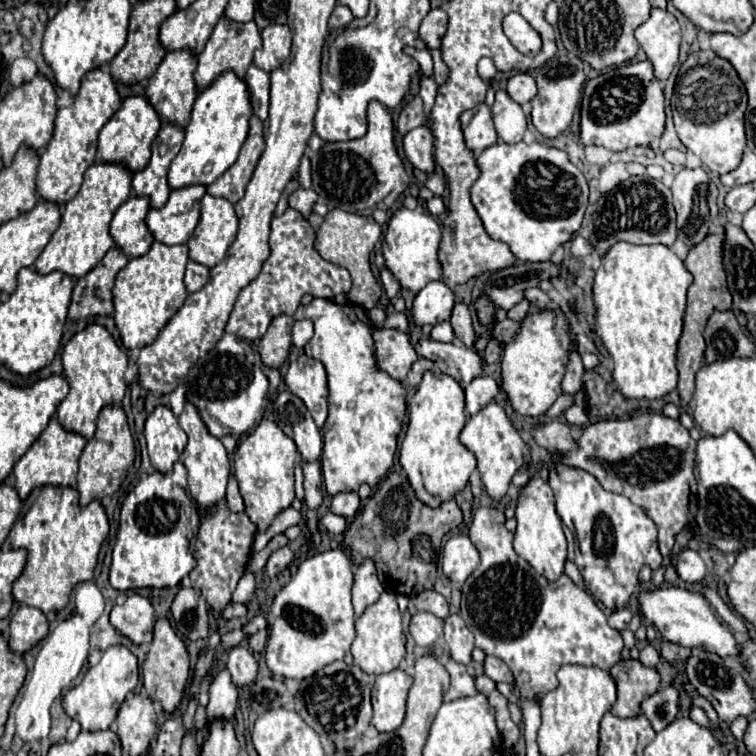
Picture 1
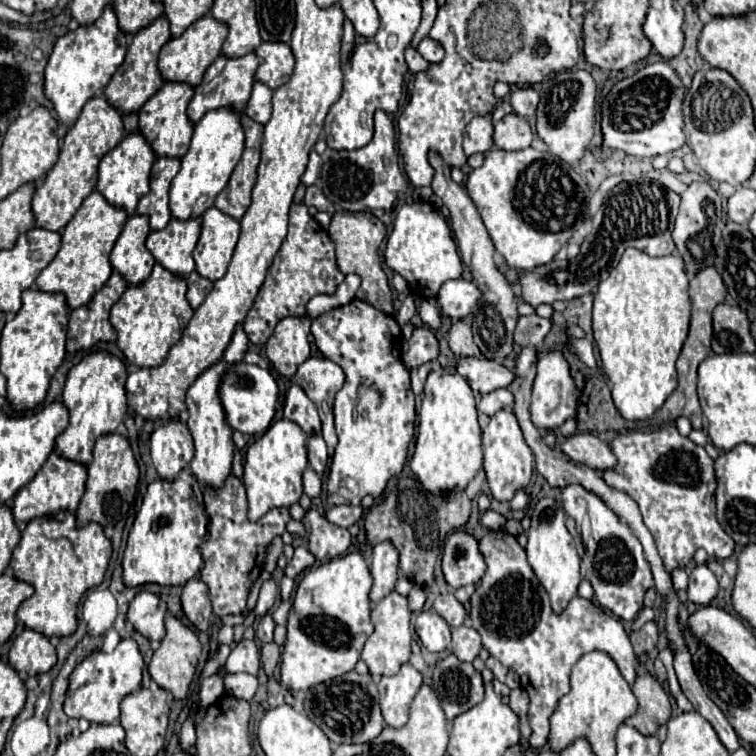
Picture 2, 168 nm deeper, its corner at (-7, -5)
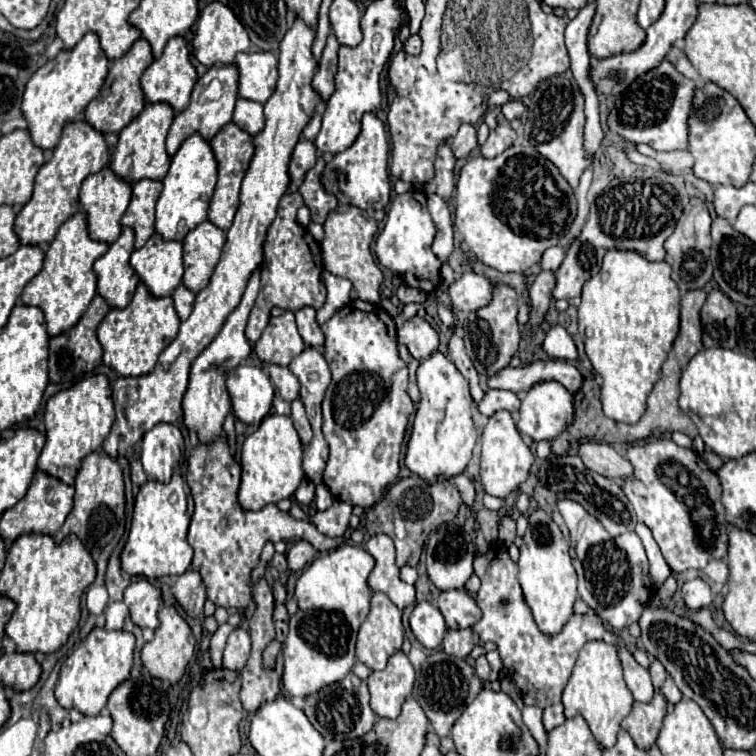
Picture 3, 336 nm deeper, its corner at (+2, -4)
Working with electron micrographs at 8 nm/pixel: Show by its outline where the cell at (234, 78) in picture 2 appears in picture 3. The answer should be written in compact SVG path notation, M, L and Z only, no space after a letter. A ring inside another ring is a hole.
M215 64L213 68L209 68L205 72L205 76L195 84L193 88L193 94L191 94L191 102L187 106L187 110L175 114L175 120L171 124L171 130L167 134L167 154L173 156L179 146L193 134L201 134L205 140L211 140L225 124L231 122L231 116L233 116L233 108L235 108L235 102L237 102L237 84L239 84L239 72L237 68L231 64L231 66L223 66L223 64ZM217 80L221 82L221 96L217 100L203 100L203 92L207 90L207 86Z

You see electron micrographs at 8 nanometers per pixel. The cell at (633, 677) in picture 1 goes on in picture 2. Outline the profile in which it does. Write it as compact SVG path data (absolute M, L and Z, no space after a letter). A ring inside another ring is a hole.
M650 673L636 677L632 693L638 701L638 711L624 723L636 727L642 735L654 735L662 723L670 719L670 701L662 683Z

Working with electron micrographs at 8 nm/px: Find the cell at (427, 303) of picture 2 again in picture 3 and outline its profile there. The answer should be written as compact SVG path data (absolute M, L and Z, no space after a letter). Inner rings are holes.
M407 304L407 306L403 308L403 312L394 318L397 328L401 327L401 324L403 324L405 320L411 320L411 318L413 318L415 314L419 314L419 312L421 312L421 306L419 306L419 304Z

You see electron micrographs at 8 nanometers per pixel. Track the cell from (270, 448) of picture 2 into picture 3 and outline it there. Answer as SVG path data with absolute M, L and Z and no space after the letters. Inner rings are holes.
M269 414L261 426L245 438L241 448L241 488L239 488L239 504L245 510L261 510L267 504L277 504L283 498L293 496L305 472L301 468L303 462L303 444L293 428L289 416Z

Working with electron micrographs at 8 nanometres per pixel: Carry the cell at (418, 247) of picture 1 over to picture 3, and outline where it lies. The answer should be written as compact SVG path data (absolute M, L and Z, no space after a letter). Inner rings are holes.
M409 190L405 194L397 194L387 212L387 222L383 232L377 236L375 254L379 262L397 274L407 286L419 288L423 292L433 292L441 280L441 262L431 252L431 242L435 238L435 224L429 216L425 196L419 190Z

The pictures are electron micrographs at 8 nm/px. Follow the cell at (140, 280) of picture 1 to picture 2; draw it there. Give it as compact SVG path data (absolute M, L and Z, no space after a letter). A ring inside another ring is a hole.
M154 265L150 277L140 285L128 285L118 303L110 311L110 321L118 331L118 347L126 359L138 367L156 367L164 361L166 353L182 337L194 309L186 299L186 277L174 277L162 265Z

